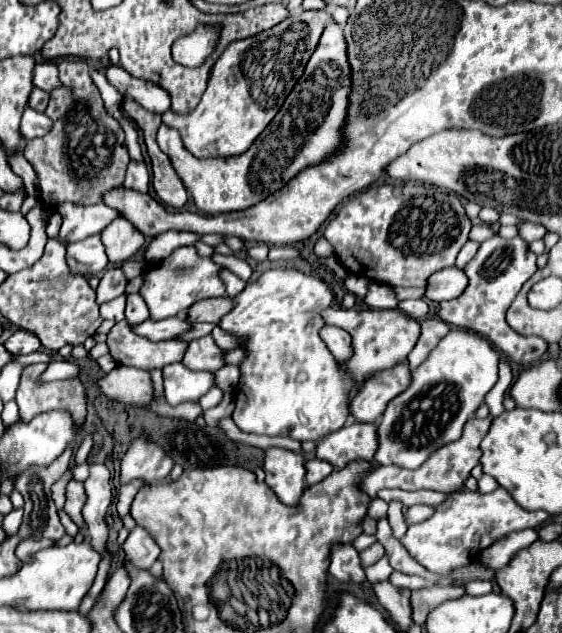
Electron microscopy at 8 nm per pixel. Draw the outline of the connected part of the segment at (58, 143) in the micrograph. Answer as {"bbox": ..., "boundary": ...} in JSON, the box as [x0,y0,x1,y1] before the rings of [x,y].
{"bbox":[24,61,130,209],"boundary":[[[62,61],[58,65],[60,85],[50,91],[50,103],[46,115],[54,121],[54,127],[40,139],[26,141],[24,157],[38,175],[38,199],[46,207],[56,209],[62,203],[92,205],[102,201],[102,195],[110,189],[122,187],[126,167],[130,163],[124,143],[122,125],[106,113],[102,97],[92,83],[90,67],[84,61]]]}

